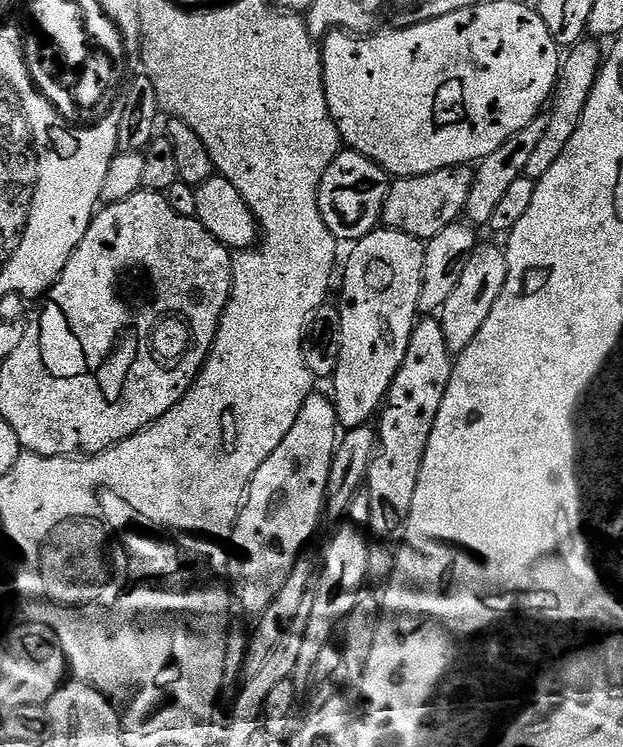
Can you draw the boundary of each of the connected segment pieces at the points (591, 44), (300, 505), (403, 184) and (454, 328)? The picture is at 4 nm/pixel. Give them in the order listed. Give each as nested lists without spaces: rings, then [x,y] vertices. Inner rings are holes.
[[[585,38],[569,51],[572,52],[569,56],[567,53],[563,57],[560,73],[556,79],[556,87],[550,101],[550,111],[547,113],[546,134],[542,134],[541,140],[538,141],[538,146],[534,150],[533,156],[530,157],[524,175],[538,178],[542,174],[546,174],[546,170],[550,170],[550,166],[554,166],[554,162],[558,162],[558,158],[562,158],[562,150],[566,150],[570,138],[574,138],[574,130],[578,130],[578,126],[584,123],[586,102],[592,99],[592,91],[599,81],[602,67],[600,48],[595,43],[599,44],[595,39]]]
[[[313,394],[306,398],[302,410],[298,410],[298,418],[294,418],[294,426],[290,426],[290,434],[278,442],[278,450],[270,454],[258,466],[248,483],[248,491],[240,513],[236,515],[236,525],[230,537],[230,559],[226,571],[232,575],[231,591],[234,600],[241,604],[252,618],[259,617],[261,612],[274,602],[274,594],[282,590],[286,578],[290,578],[290,570],[294,570],[294,562],[305,551],[304,543],[316,532],[320,524],[320,516],[325,515],[328,498],[328,479],[332,469],[332,459],[338,443],[338,421],[336,406],[327,395]]]
[[[460,164],[456,168],[434,170],[434,174],[393,179],[384,203],[383,227],[405,232],[421,242],[432,240],[434,234],[446,230],[446,226],[457,223],[465,215],[475,177],[469,165]]]
[[[477,243],[470,254],[470,262],[466,262],[466,270],[462,270],[462,278],[458,278],[458,286],[454,286],[450,298],[441,306],[438,319],[444,326],[448,349],[454,354],[462,353],[470,342],[474,342],[478,330],[486,323],[490,310],[494,310],[494,302],[498,302],[498,294],[502,294],[502,286],[506,286],[508,273],[508,254],[503,247],[496,244]]]

